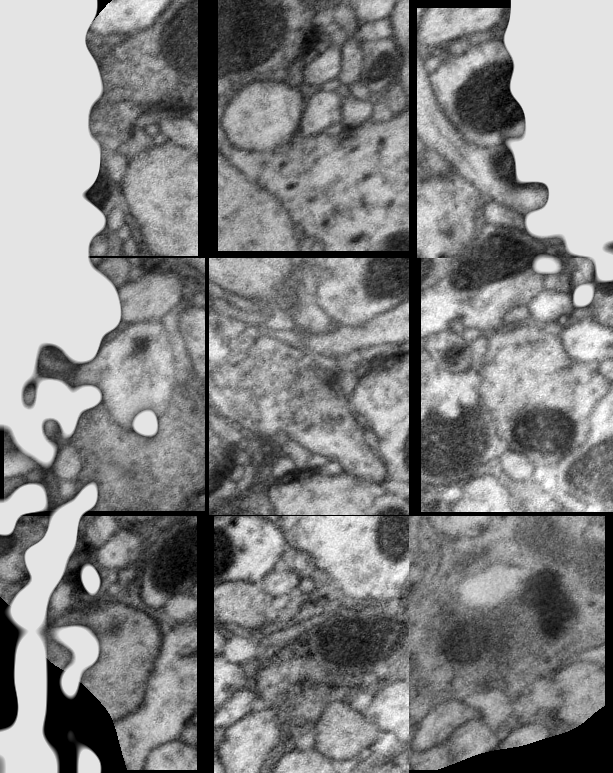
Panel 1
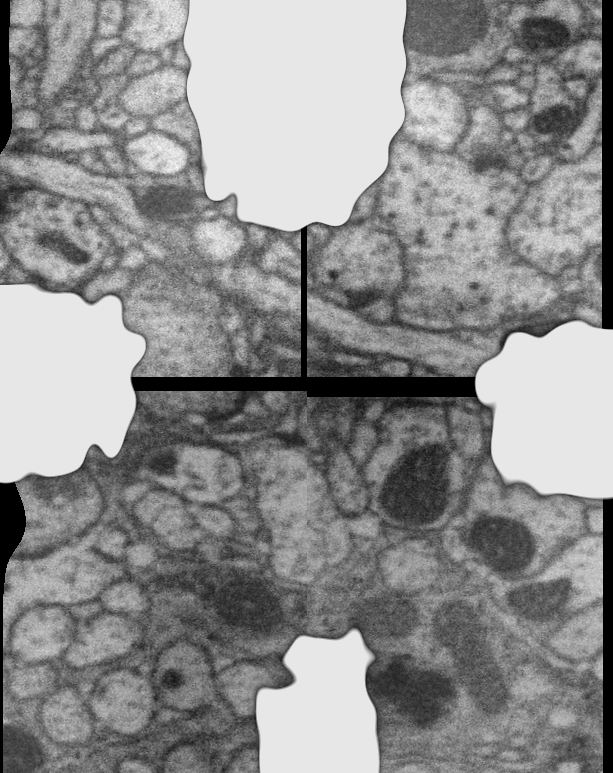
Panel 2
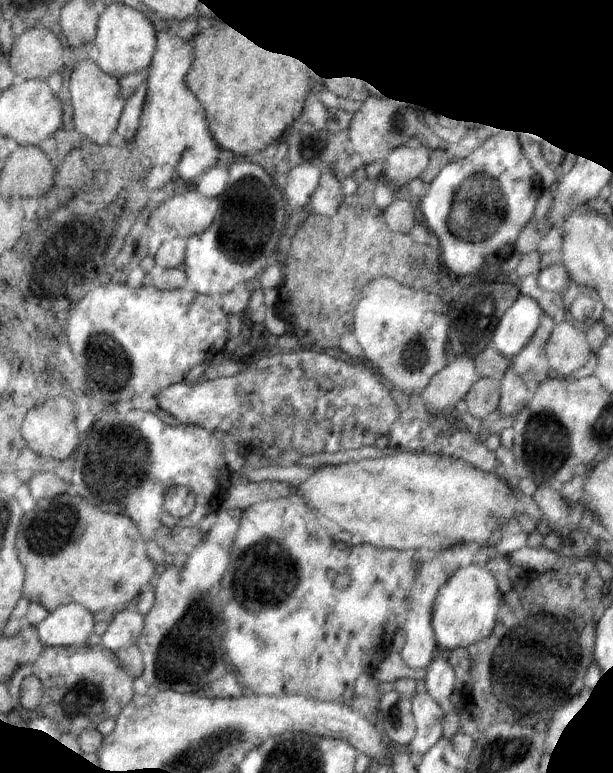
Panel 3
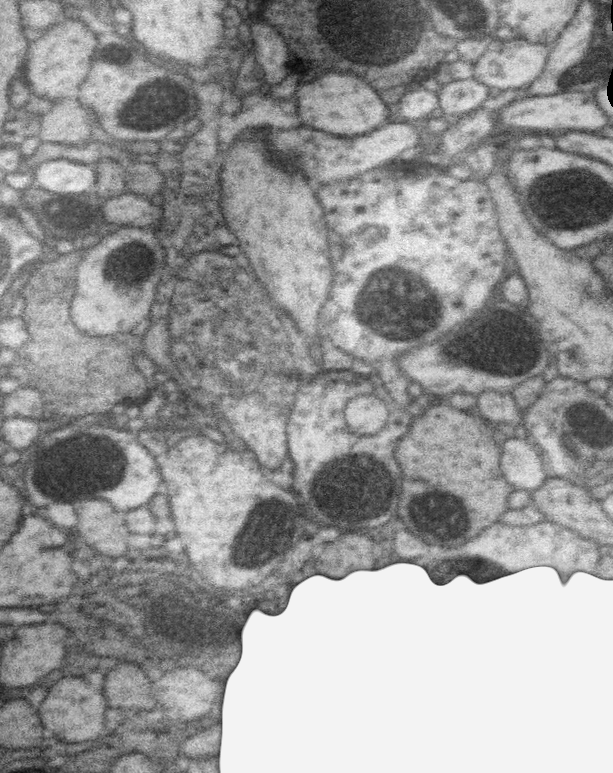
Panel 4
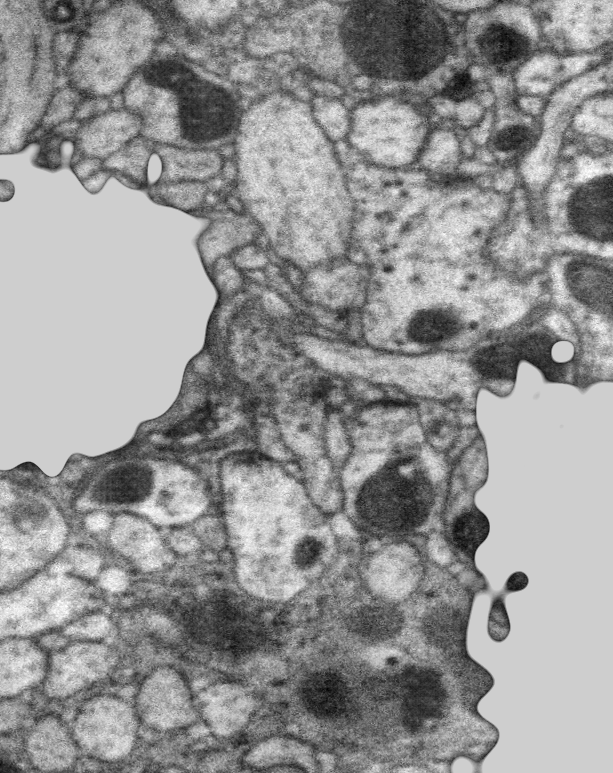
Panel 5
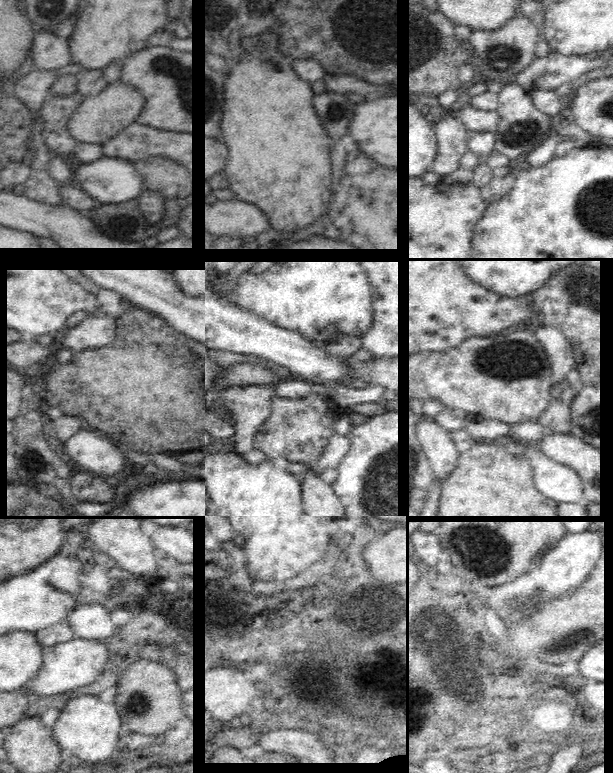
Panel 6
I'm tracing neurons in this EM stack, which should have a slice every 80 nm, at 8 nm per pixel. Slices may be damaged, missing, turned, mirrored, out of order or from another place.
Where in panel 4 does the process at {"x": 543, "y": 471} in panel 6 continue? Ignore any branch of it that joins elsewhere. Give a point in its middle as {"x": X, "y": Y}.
{"x": 521, "y": 466}

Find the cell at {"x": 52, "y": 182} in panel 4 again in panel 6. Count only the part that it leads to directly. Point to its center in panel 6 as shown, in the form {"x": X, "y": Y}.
{"x": 112, "y": 181}

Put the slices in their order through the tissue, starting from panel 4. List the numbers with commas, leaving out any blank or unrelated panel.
4, 3, 1, 5, 2, 6

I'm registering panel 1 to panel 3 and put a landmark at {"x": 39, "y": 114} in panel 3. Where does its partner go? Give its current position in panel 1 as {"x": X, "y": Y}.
{"x": 300, "y": 772}

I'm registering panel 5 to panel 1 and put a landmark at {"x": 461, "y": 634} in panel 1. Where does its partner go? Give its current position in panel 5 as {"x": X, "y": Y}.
{"x": 331, "y": 685}

